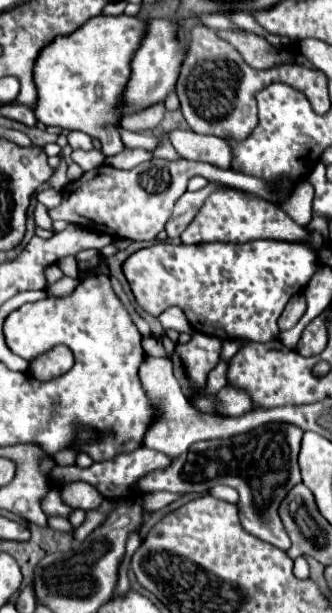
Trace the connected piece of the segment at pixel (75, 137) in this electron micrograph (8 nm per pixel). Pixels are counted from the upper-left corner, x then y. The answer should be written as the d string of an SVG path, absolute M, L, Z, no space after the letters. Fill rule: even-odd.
M70 131L66 137L68 137L68 145L72 149L92 149L92 137L90 135L84 135L80 131Z

